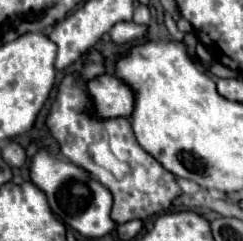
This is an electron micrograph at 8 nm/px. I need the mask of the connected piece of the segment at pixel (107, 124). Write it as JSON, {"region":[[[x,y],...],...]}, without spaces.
{"region":[[[67,75],[59,85],[55,105],[51,107],[47,119],[53,137],[61,145],[61,153],[75,165],[87,169],[113,193],[115,203],[111,217],[117,225],[165,211],[171,201],[181,195],[173,175],[137,143],[127,119],[93,119],[89,109],[91,101],[85,93],[85,87],[77,85],[75,75]]]}

